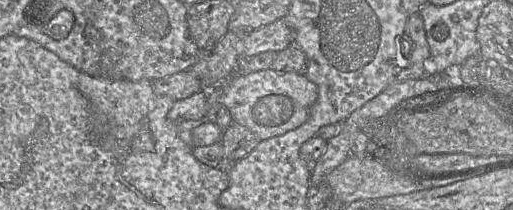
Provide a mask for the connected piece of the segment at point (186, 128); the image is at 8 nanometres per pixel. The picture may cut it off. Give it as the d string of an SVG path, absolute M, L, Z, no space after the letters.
M206 117L181 121L177 127L180 138L191 148L221 142L223 136L223 130Z

